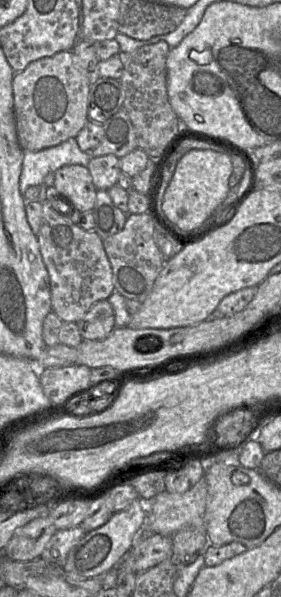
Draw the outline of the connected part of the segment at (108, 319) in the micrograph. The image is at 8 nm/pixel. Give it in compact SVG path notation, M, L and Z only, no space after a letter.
M100 300L76 324L83 339L103 340L116 328L113 307L108 300Z

